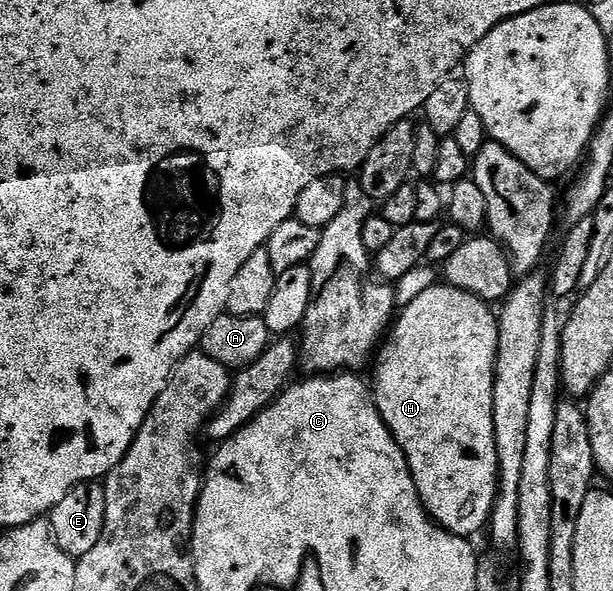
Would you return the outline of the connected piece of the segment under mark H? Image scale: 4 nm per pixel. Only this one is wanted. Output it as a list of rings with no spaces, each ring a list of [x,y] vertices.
[[[439,285],[426,287],[405,310],[403,307],[399,311],[375,359],[374,397],[386,428],[390,428],[406,456],[428,515],[442,529],[459,538],[471,539],[472,534],[487,527],[496,503],[496,490],[500,487],[498,448],[494,440],[497,315],[493,307],[478,296],[462,288]]]

